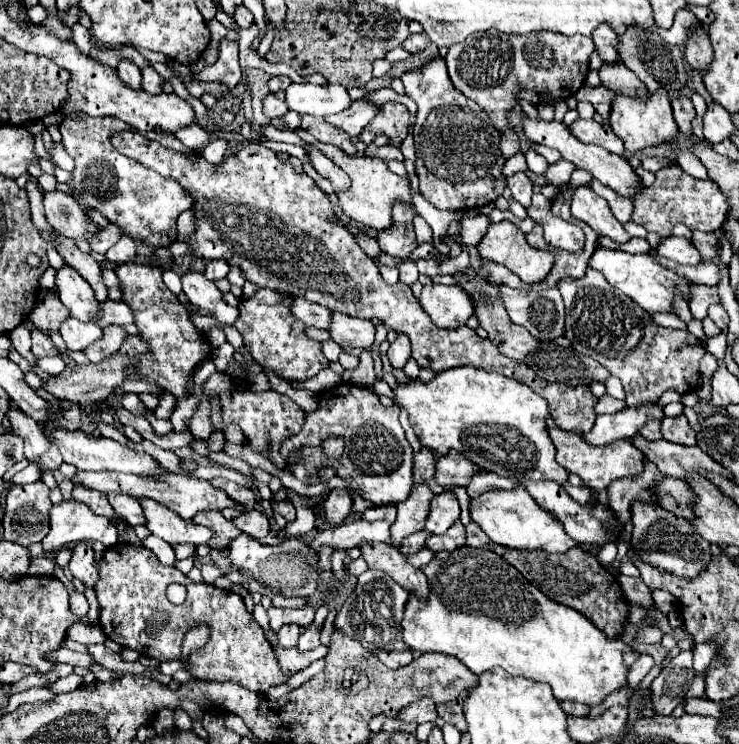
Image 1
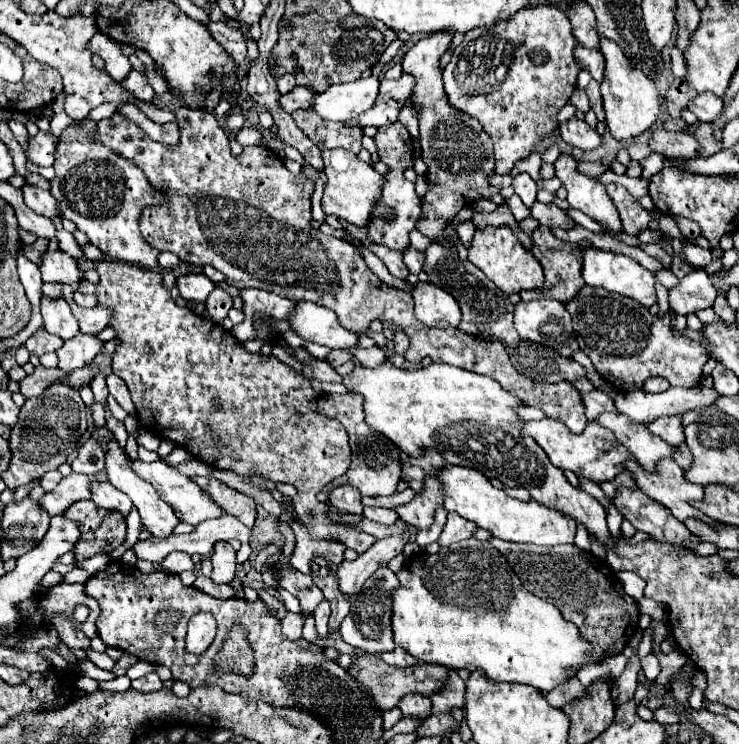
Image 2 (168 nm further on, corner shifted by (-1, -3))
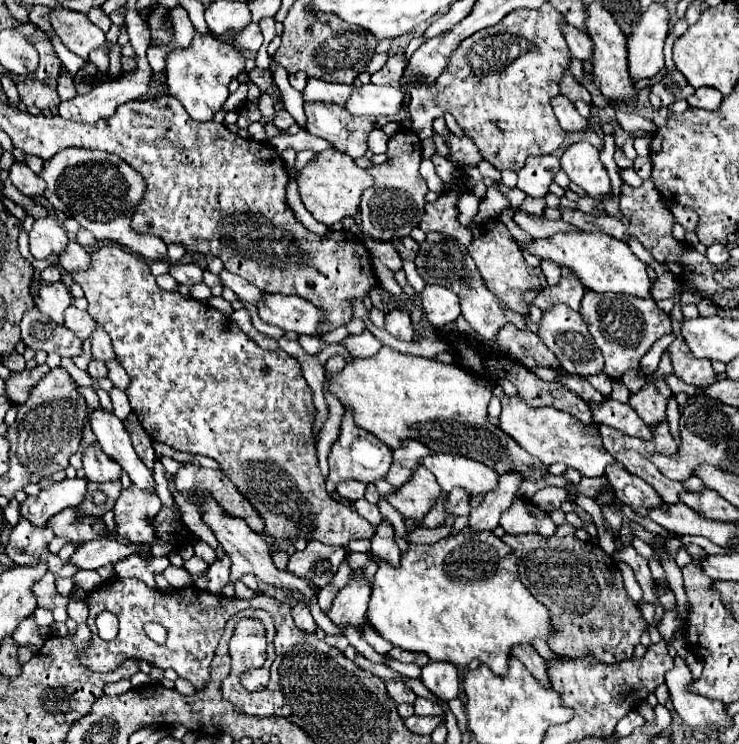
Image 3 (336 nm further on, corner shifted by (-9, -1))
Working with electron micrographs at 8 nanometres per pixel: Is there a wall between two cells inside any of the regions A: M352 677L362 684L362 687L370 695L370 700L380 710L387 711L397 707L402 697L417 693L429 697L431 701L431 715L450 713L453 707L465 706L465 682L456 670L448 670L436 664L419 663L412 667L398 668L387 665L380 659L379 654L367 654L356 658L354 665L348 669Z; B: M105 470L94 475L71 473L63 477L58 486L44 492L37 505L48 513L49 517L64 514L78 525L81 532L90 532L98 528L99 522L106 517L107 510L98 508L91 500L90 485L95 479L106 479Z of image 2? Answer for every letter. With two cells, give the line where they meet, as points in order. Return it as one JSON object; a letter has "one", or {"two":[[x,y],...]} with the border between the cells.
{"A":{"two":[[449,670],[441,687],[428,696]]},"B":{"two":[[90,500],[75,500],[62,513]]}}

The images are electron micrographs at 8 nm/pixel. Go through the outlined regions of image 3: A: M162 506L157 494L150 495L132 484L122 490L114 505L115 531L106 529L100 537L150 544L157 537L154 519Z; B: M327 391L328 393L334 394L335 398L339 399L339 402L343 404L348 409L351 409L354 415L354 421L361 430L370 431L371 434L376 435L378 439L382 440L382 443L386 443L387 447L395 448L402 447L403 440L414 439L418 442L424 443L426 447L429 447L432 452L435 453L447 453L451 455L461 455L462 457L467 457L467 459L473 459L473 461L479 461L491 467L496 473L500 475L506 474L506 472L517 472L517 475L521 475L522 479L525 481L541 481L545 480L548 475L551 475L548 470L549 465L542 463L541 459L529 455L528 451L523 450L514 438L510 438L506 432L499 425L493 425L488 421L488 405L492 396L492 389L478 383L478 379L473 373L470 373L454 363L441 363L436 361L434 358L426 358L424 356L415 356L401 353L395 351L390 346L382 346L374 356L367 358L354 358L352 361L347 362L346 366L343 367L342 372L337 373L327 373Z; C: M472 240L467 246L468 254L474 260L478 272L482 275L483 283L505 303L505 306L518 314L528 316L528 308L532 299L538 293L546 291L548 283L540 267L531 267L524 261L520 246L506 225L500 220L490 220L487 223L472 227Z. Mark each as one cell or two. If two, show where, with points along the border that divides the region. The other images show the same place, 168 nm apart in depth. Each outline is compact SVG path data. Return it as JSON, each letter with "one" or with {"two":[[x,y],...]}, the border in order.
{"A":"one","B":"one","C":"one"}

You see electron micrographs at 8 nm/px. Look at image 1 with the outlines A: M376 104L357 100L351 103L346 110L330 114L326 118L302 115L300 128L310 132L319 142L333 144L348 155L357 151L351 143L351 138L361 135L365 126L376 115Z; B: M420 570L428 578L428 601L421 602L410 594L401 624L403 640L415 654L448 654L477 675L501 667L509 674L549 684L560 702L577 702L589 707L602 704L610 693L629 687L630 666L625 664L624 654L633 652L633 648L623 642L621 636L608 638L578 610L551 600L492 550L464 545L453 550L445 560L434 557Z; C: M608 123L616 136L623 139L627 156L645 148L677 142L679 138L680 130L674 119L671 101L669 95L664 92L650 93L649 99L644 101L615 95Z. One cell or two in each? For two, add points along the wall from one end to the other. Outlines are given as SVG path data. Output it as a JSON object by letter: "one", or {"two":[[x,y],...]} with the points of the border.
{"A":{"two":[[325,118],[330,124],[339,128],[350,138]]},"B":"one","C":"one"}

